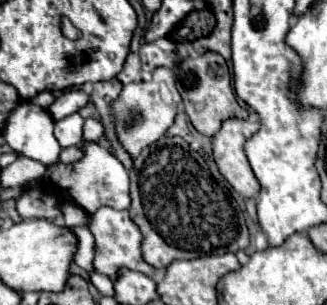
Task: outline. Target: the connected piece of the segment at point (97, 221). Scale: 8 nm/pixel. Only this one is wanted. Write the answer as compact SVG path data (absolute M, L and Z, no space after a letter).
M100 207L96 213L90 215L90 225L88 229L92 231L94 239L96 239L96 257L94 257L94 269L98 273L108 275L112 281L116 281L118 271L130 269L130 271L140 271L148 277L152 277L156 273L154 267L150 267L144 259L142 259L142 233L138 229L138 225L132 221L128 211L118 211L112 207Z

